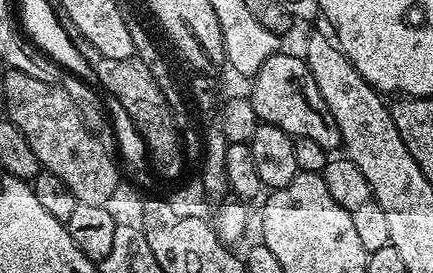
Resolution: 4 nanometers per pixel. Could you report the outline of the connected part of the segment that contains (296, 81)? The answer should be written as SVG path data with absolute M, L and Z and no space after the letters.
M277 53L262 61L262 69L251 76L250 98L257 120L274 125L296 139L310 137L310 141L318 141L325 149L339 148L338 121L334 121L334 113L330 113L330 105L326 105L307 63L299 54L284 54Z

